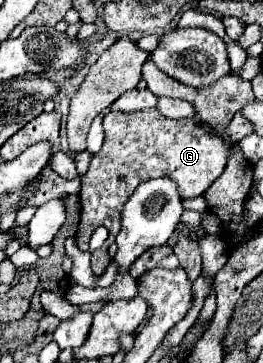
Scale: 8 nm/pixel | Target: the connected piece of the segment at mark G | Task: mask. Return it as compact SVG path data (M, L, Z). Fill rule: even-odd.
M146 109L132 115L106 113L102 127L106 135L104 145L100 153L92 157L88 171L80 175L82 213L78 225L80 231L76 233L78 247L86 251L96 227L104 225L110 231L106 243L92 253L92 271L96 275L102 275L110 263L108 247L120 231L120 209L138 183L152 177L170 177L178 183L180 197L198 197L222 175L230 157L230 147L226 147L222 137L204 131L194 119L174 121L162 117L158 109Z

